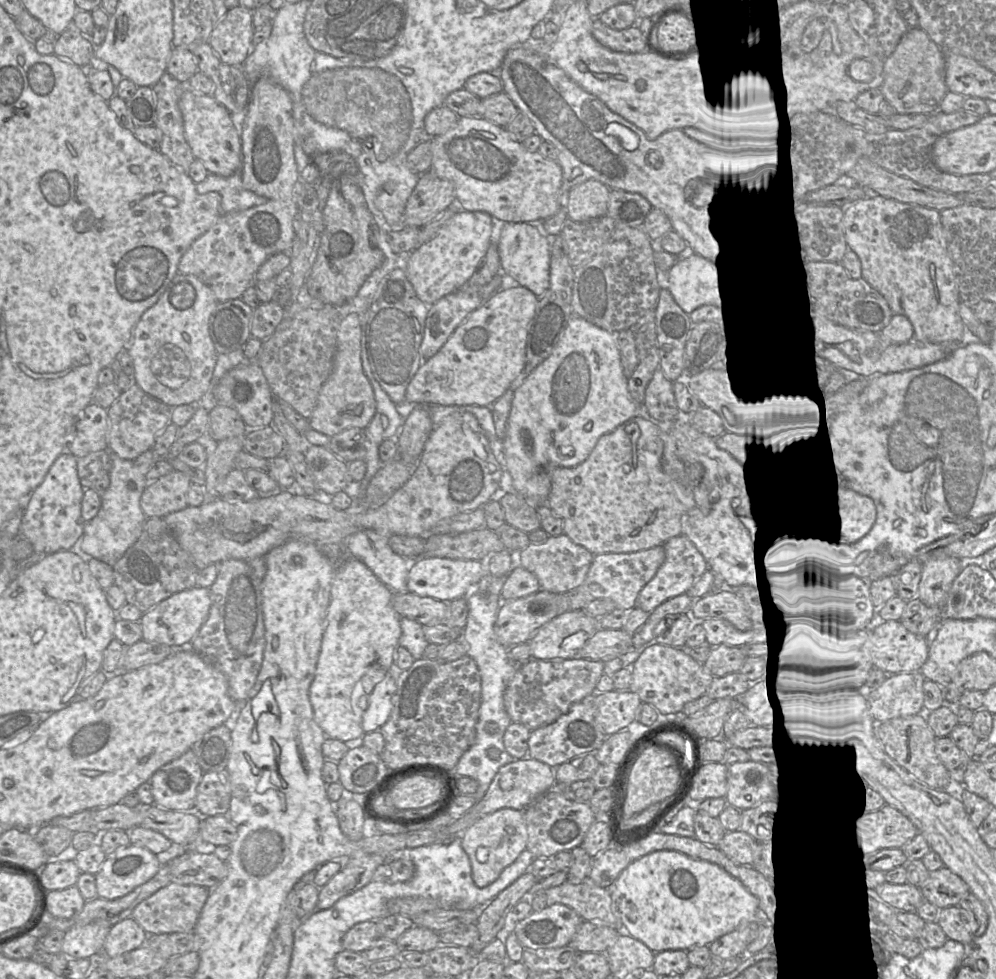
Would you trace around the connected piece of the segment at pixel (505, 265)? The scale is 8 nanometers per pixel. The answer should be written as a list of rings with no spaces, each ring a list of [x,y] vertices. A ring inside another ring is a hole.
[[[494,219],[494,223],[494,242],[499,252],[501,273],[505,275],[500,289],[520,285],[532,291],[538,298],[541,297],[550,286],[550,238],[538,224],[504,223],[497,219]]]

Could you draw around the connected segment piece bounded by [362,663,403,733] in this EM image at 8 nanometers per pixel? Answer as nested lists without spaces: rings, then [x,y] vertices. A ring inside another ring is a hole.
[[[394,663],[384,679],[375,685],[368,699],[368,707],[362,715],[362,728],[365,733],[378,730],[388,720],[392,710],[392,698],[396,692],[396,680],[403,672]]]

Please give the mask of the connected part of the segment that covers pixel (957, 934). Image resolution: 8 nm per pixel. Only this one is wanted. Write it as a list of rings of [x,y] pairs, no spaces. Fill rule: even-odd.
[[[951,906],[941,910],[937,921],[947,939],[970,944],[978,929],[974,914],[959,906]]]

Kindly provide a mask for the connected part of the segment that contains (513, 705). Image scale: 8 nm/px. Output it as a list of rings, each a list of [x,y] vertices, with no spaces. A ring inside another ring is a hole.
[[[583,658],[540,660],[529,659],[517,665],[517,670],[504,692],[504,706],[513,723],[520,723],[531,731],[555,722],[566,714],[572,705],[580,702],[595,691],[595,686],[603,674],[604,661]]]

